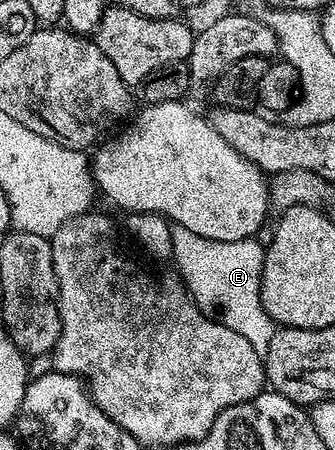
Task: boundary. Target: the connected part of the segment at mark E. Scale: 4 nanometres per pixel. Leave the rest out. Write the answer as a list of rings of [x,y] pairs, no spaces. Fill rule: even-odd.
[[[172,226],[171,229],[171,259],[179,266],[177,274],[195,304],[208,319],[217,320],[233,329],[233,333],[241,333],[241,337],[245,337],[245,341],[249,341],[261,357],[269,349],[269,341],[273,341],[277,324],[271,320],[269,313],[265,313],[265,305],[261,305],[261,269],[265,247],[259,241],[255,237],[241,241],[209,241],[209,237],[197,237],[197,233],[189,233],[189,229],[184,227]]]

